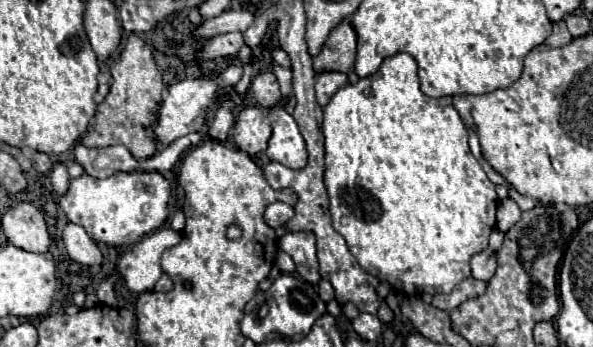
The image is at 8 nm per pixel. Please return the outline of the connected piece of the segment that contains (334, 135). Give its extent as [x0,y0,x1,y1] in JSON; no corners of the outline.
[323,53,497,295]

